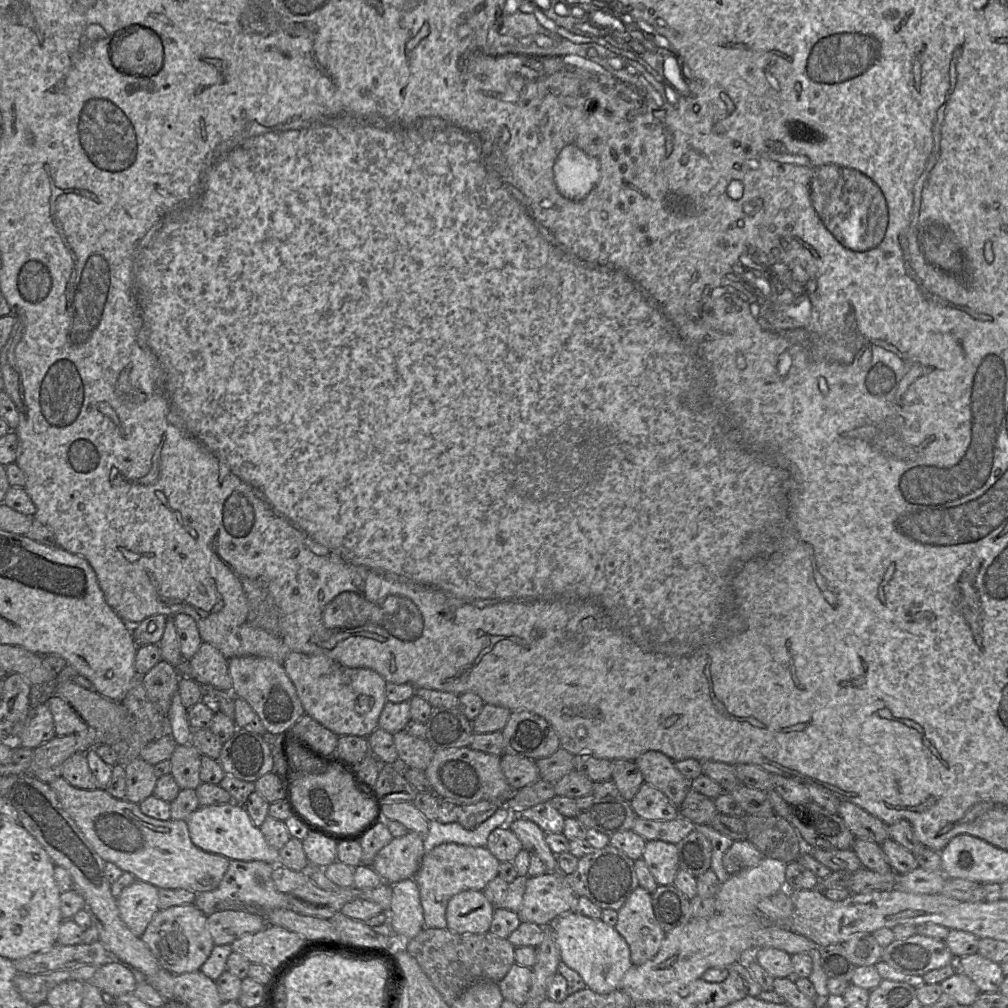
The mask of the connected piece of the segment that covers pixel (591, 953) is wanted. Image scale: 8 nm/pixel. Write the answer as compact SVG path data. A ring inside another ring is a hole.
M570 911L553 920L547 927L556 933L561 961L575 970L586 987L599 994L608 994L620 988L625 973L633 966L629 945L615 927L602 919L593 919Z

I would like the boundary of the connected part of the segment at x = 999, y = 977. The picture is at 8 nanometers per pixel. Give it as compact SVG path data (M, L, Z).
M978 952L958 958L956 966L977 985L981 993L998 992L1005 977L999 963Z

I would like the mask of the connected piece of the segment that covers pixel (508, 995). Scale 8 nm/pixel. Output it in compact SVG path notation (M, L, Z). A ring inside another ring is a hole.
M514 963L506 976L498 982L503 998L522 1007L528 998L532 976L532 968Z

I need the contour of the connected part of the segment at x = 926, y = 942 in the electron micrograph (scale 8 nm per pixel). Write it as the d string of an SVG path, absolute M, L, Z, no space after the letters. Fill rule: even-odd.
M918 933L905 939L895 939L882 950L882 960L897 971L921 980L927 972L955 963L955 957L945 940Z

